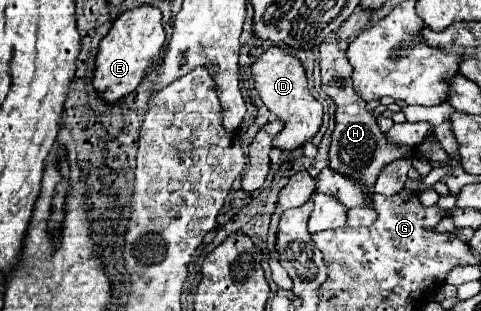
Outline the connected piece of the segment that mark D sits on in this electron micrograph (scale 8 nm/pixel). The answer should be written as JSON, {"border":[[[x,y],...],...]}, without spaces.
{"border":[[[269,48],[251,66],[251,76],[263,104],[269,108],[271,114],[275,114],[285,124],[285,128],[273,138],[273,148],[295,150],[305,146],[305,142],[309,142],[319,132],[319,126],[323,122],[323,106],[311,96],[301,62],[283,52],[281,48]]]}

